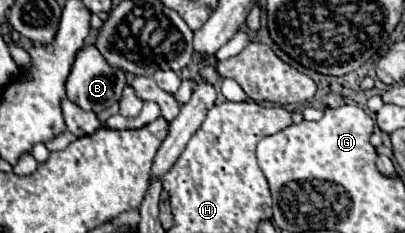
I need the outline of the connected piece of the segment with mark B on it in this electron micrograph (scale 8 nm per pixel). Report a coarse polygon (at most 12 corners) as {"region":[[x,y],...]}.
{"region":[[83,47],[65,81],[67,99],[101,113],[119,101],[125,71]]}

